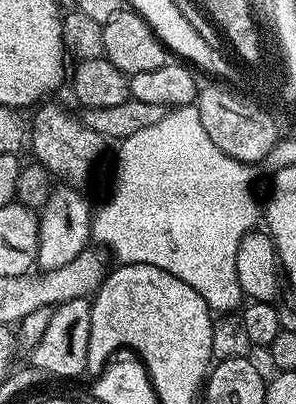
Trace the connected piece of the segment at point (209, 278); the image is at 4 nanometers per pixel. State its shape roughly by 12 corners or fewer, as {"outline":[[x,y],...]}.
{"outline":[[197,105],[121,139],[92,238],[234,312],[251,167]]}

